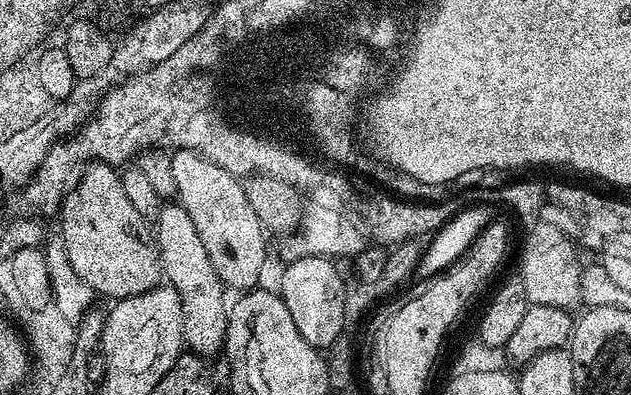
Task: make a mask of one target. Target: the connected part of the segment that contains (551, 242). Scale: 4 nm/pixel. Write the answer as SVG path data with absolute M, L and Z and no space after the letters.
M539 226L531 237L523 238L523 255L519 258L518 273L525 284L525 296L532 306L579 306L581 298L581 278L584 263L579 263L580 251L574 242L561 230L551 230L551 226Z

